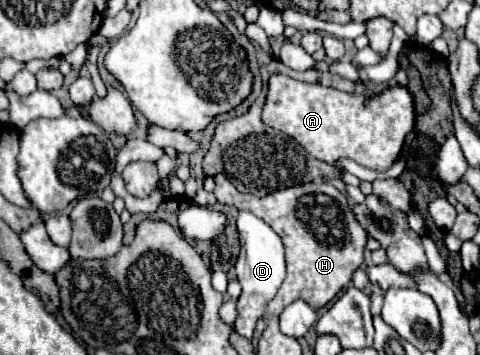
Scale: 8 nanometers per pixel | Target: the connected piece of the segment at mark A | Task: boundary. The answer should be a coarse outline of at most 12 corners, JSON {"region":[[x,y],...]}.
{"region":[[270,76],[262,122],[316,160],[384,172],[414,128],[412,92],[304,90]]}

